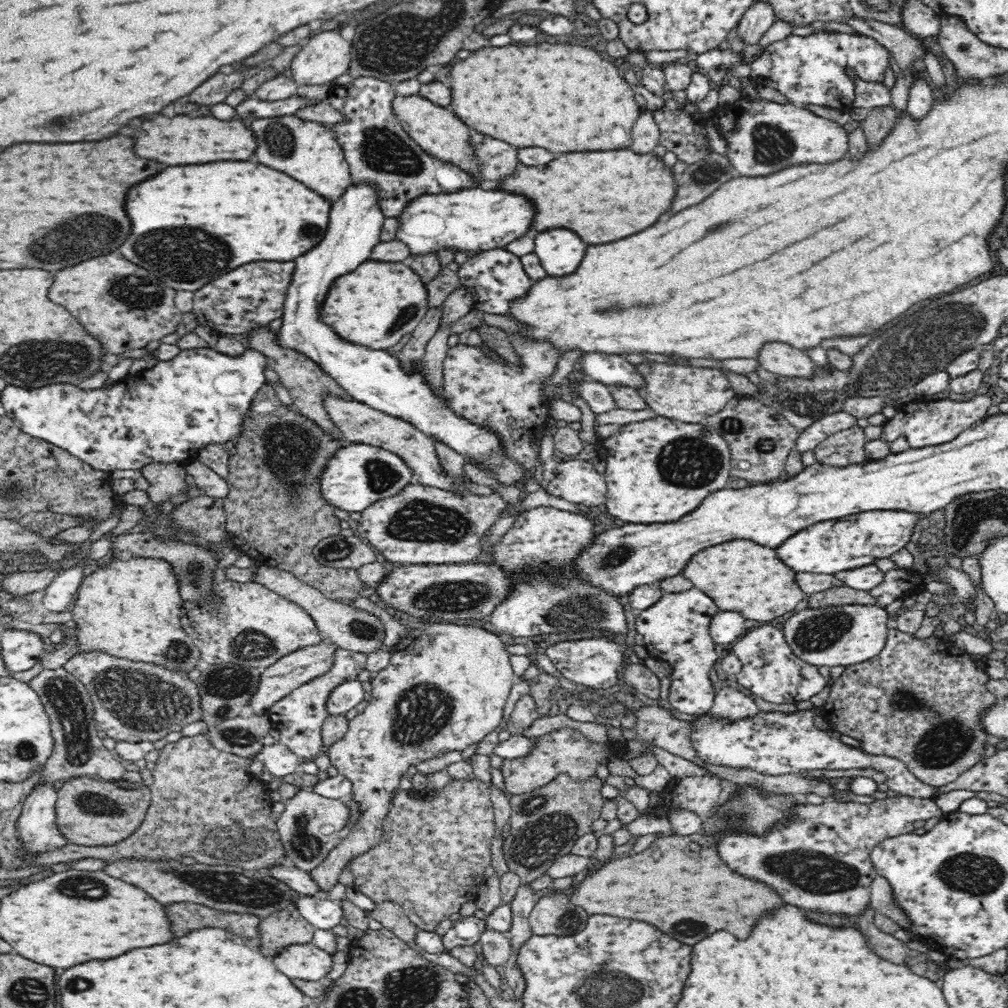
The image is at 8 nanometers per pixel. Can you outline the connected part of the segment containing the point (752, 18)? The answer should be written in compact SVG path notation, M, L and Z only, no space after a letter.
M758 2L748 8L736 29L736 38L744 46L758 44L764 33L774 24L776 12L769 4Z

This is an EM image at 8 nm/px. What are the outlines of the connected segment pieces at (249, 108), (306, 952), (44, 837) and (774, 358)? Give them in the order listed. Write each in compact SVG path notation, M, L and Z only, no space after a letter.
M290 96L286 100L269 101L260 100L256 97L247 97L240 104L237 104L235 113L240 118L246 118L246 120L256 120L256 118L278 118L280 116L288 116L299 110L302 105L308 103L315 103L315 100L308 100L306 98L300 98Z
M311 942L282 948L272 959L275 967L292 981L321 981L332 966L331 955Z
M39 781L25 798L23 810L18 820L18 839L22 839L26 851L39 853L45 850L64 846L65 838L58 832L56 822L57 790L53 782Z
M782 342L762 344L762 352L755 359L768 372L782 376L809 377L815 365L802 349Z

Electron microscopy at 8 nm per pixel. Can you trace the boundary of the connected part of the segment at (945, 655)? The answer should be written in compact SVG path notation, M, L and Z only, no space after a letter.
M893 628L888 631L884 648L872 659L847 666L842 674L831 683L829 696L822 706L822 716L830 724L831 729L838 731L842 735L851 736L866 751L866 754L873 756L888 756L906 765L908 771L923 784L930 787L946 786L954 783L964 772L970 770L981 762L983 756L984 743L988 740L988 735L979 727L979 716L981 712L999 700L989 689L985 687L989 676L985 672L984 660L974 660L968 656L968 652L954 645L948 639L932 638L916 639L912 634L904 634Z

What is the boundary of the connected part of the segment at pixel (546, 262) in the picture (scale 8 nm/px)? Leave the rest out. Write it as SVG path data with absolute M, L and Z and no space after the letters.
M548 230L536 234L534 253L548 277L565 278L578 271L586 244L568 230Z

